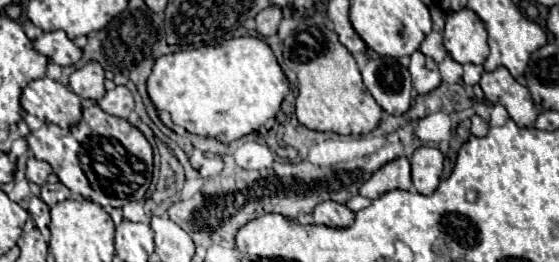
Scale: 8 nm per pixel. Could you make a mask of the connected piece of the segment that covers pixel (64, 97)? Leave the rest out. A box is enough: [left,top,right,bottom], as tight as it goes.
[21,78,81,128]

